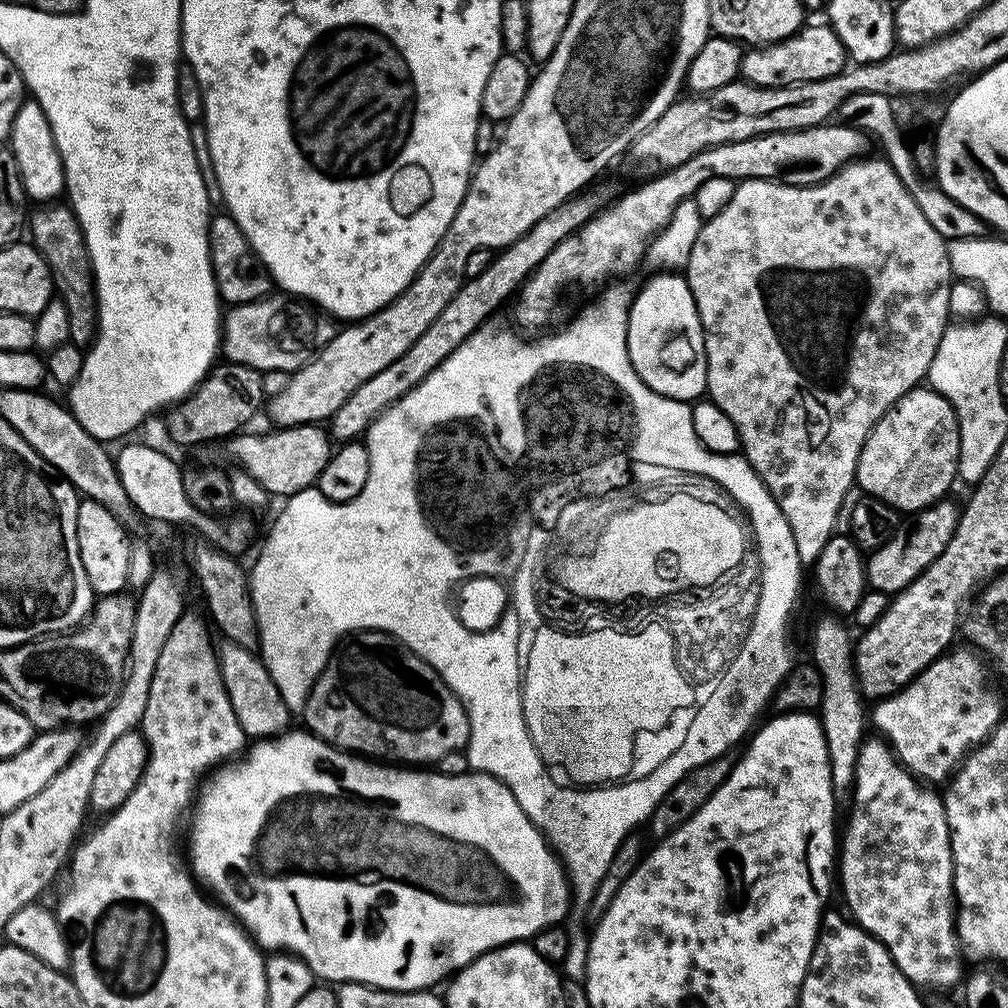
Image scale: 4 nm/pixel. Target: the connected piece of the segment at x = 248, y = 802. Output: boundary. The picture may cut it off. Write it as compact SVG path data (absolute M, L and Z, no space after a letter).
M285 730L271 738L257 739L252 744L254 745L253 748L251 745L243 758L217 767L214 774L209 775L198 789L198 795L194 800L194 811L191 813L191 816L193 815L192 829L188 832L189 861L187 860L187 863L190 865L190 871L193 877L227 911L236 917L240 927L256 941L261 949L287 950L292 955L299 956L300 959L306 962L306 966L310 966L312 973L324 982L334 982L330 980L336 980L335 982L366 984L369 988L385 988L387 992L419 992L421 990L431 989L433 986L436 986L432 984L438 983L440 979L443 981L445 978L451 977L457 970L465 968L474 958L478 958L490 950L500 948L503 944L531 941L532 937L537 936L543 928L551 928L559 925L563 921L560 919L568 912L568 900L570 904L570 885L564 871L564 865L561 864L560 857L552 851L548 841L544 839L543 832L532 825L530 818L526 818L522 806L518 806L514 794L510 794L510 790L503 782L495 780L493 776L487 776L485 772L477 772L475 770L469 770L469 772L461 776L442 776L436 770L413 770L408 766L393 766L388 762L377 762L375 759L365 758L363 755L353 754L344 751L342 748L336 748L334 745L327 744L326 741L313 736L307 730L301 730L301 732L292 731Z

